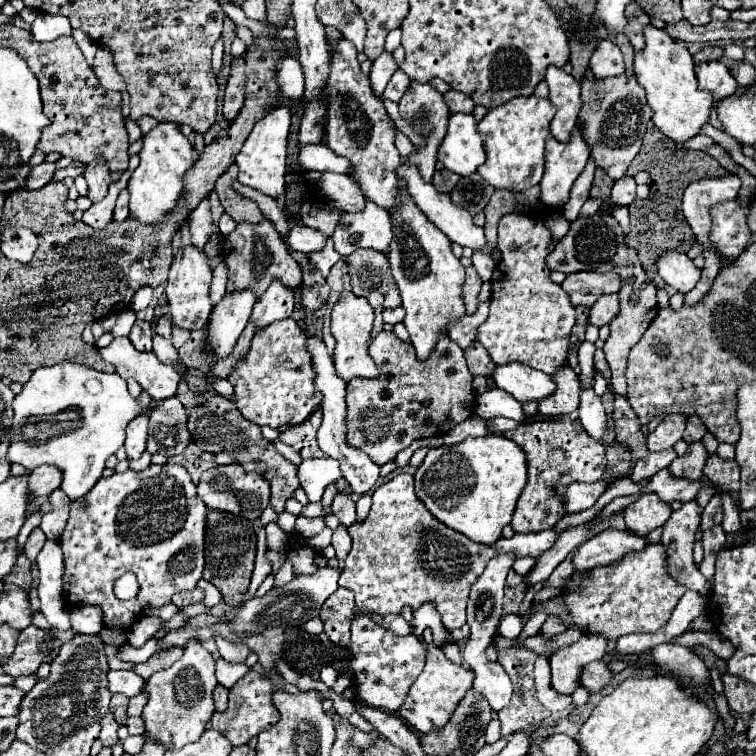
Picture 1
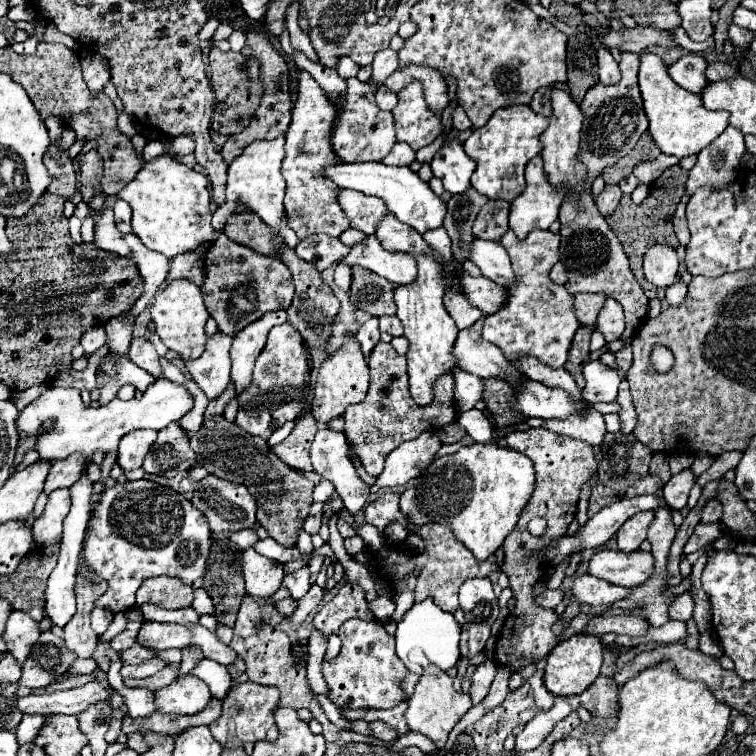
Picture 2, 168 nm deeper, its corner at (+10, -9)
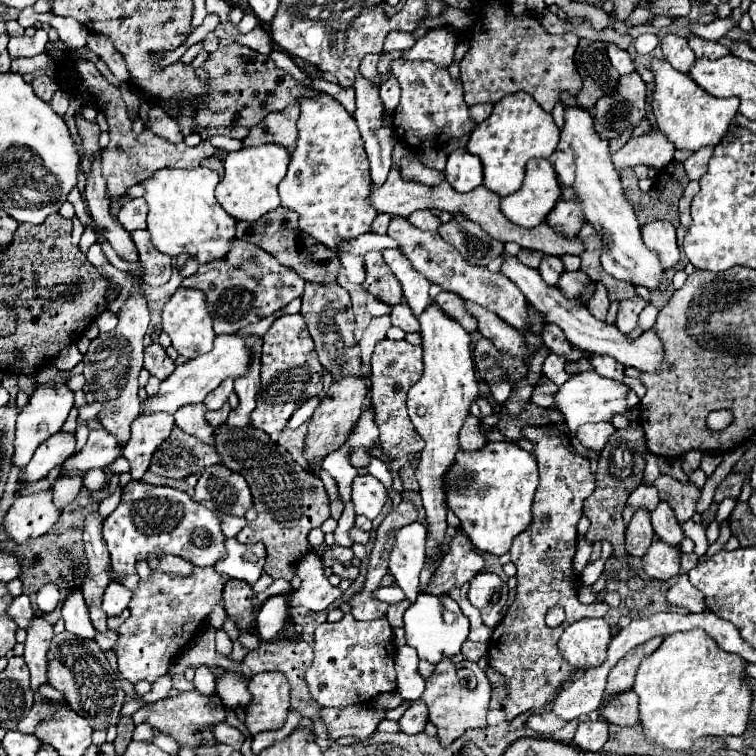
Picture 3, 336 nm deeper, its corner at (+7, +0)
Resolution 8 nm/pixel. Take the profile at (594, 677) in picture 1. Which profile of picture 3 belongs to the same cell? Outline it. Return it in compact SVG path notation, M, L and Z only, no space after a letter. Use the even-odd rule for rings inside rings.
M621 691L617 695L611 695L605 703L599 707L599 715L615 725L635 725L639 721L639 711L637 711L637 695L629 691Z

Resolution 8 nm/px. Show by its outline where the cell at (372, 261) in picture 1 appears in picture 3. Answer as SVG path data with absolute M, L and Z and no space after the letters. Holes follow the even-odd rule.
M379 251L365 255L365 271L367 271L367 277L365 277L363 287L373 297L377 297L379 301L387 305L397 305L403 301L399 281L391 275L389 267L383 263L383 257Z

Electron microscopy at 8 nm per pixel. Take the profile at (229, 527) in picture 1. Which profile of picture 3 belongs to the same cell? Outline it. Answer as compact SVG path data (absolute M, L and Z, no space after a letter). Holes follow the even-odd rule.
M229 579L223 587L223 607L227 611L227 617L241 629L249 631L253 621L253 603L251 603L253 591L247 581Z

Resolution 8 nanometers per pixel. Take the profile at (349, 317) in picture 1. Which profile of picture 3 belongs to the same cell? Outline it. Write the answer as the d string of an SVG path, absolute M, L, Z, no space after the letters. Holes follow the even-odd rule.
M347 375L347 377L341 377L339 381L333 379L333 383L329 385L325 397L321 399L321 403L315 409L313 417L309 419L309 431L307 431L307 459L309 461L323 459L331 451L339 449L345 443L349 431L353 429L355 421L359 419L359 415L365 409L367 393L369 393L369 379L367 377Z

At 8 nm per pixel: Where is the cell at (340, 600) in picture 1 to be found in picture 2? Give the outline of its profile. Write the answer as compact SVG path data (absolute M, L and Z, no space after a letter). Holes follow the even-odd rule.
M348 582L346 586L342 586L338 596L334 596L328 604L324 604L318 610L318 614L314 616L314 626L316 630L328 636L332 632L338 632L338 628L350 618L374 620L368 608L366 592L362 590L360 584L354 584L354 582Z

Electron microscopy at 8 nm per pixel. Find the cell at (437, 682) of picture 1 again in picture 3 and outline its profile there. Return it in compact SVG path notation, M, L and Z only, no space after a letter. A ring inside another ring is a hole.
M441 659L435 665L435 671L425 681L425 693L421 695L421 701L429 709L429 721L437 727L437 737L443 743L443 747L451 745L457 737L463 735L463 731L487 725L485 717L487 717L487 707L489 707L489 693L491 693L491 685L487 679L479 681L475 691L469 691L469 689L463 691L451 659Z

